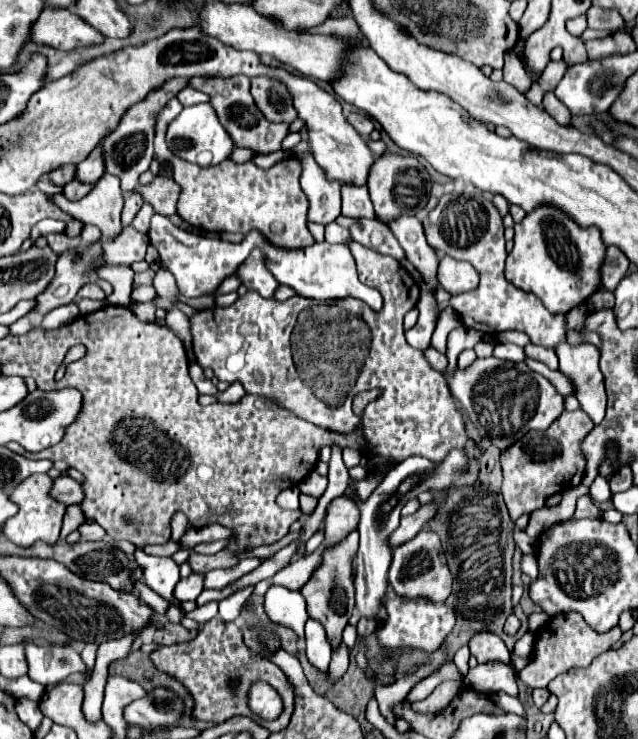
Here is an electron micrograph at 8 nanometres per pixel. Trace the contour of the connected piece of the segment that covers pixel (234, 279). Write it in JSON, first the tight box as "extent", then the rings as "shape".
{"extent":[212,274,241,298],"shape":[[[234,274],[233,276],[230,276],[226,278],[219,288],[212,294],[212,296],[215,298],[218,295],[227,294],[233,291],[237,291],[238,287],[241,285],[240,280],[238,277]]]}

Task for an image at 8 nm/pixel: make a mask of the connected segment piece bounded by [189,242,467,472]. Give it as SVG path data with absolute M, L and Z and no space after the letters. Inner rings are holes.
M357 242L349 244L361 280L365 284L377 288L383 296L383 310L373 312L357 298L347 300L309 300L303 296L289 298L287 302L265 300L255 292L247 292L239 296L239 300L227 308L215 306L195 312L189 318L193 350L199 366L211 368L219 382L241 382L247 394L261 394L283 408L295 412L299 418L309 420L311 424L333 432L353 432L357 428L359 418L353 414L351 404L353 396L369 390L369 388L385 388L385 390L419 390L419 398L427 398L431 406L367 406L363 412L363 426L369 450L367 458L373 460L375 470L379 472L387 460L403 460L407 456L425 456L431 462L441 462L451 448L461 448L467 442L467 432L463 424L463 416L455 406L455 400L449 392L447 380L441 372L433 370L421 350L415 350L407 344L403 334L403 316L417 304L419 300L419 284L409 276L409 272L391 256L379 254L371 248L365 248ZM277 308L291 308L291 314L285 320L275 320Z

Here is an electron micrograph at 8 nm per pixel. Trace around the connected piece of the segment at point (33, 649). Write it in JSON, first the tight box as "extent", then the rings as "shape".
{"extent":[25,645,87,686],"shape":[[[71,645],[65,646],[27,646],[25,648],[29,662],[29,678],[43,686],[59,684],[69,674],[86,673],[87,668],[80,655]]]}

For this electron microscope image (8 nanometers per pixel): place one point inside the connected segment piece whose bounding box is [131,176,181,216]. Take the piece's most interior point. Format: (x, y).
(162, 193)

